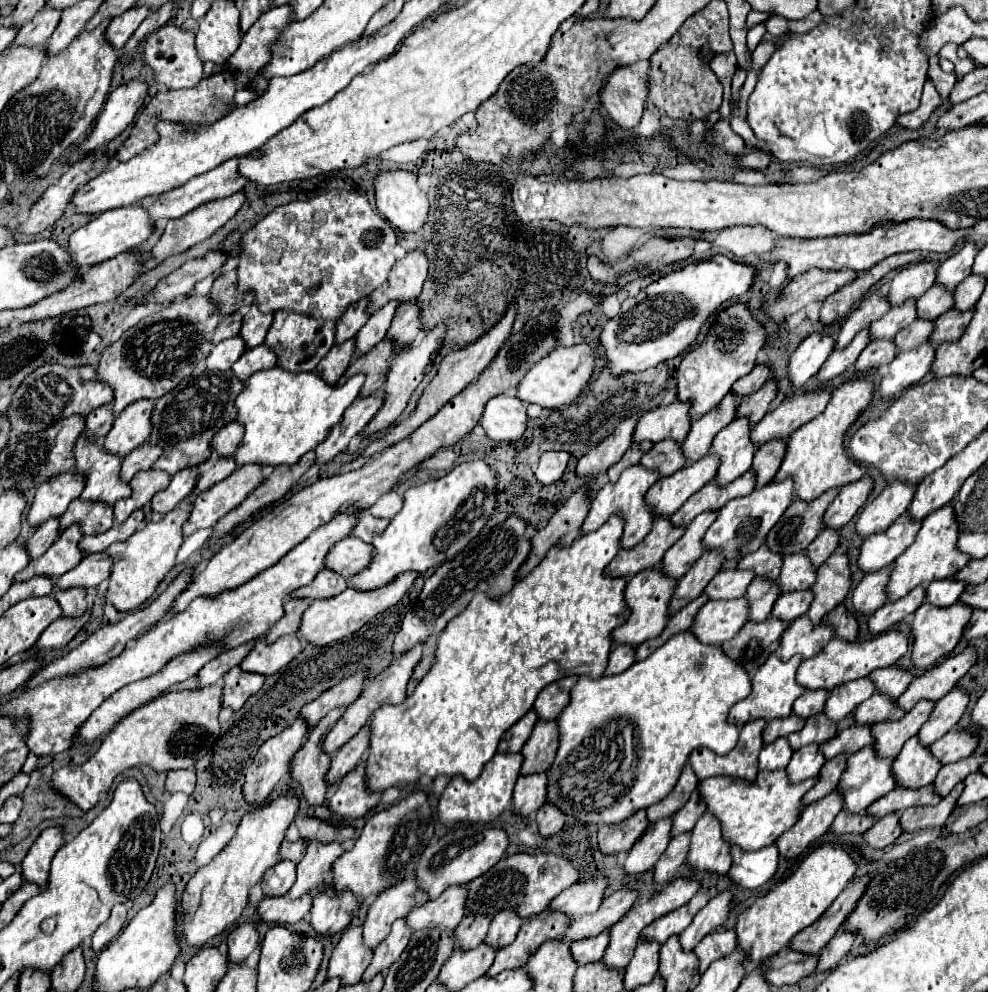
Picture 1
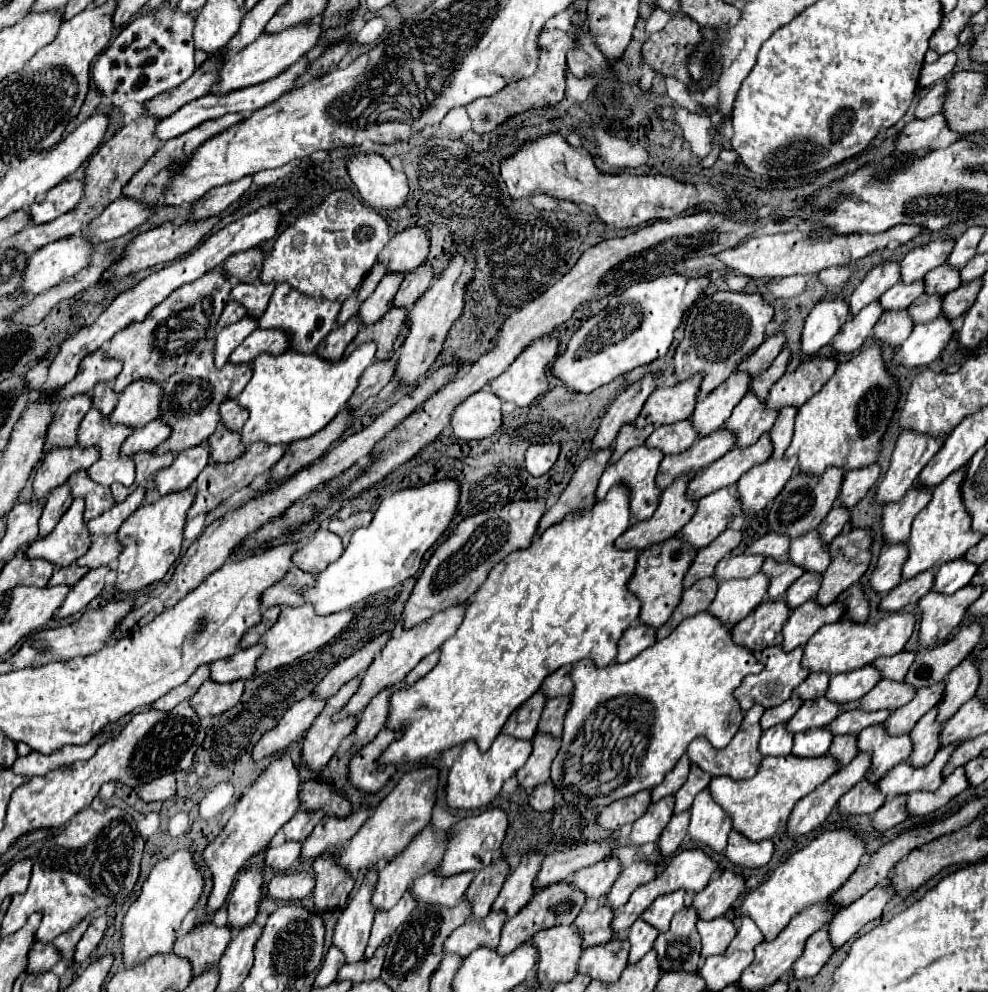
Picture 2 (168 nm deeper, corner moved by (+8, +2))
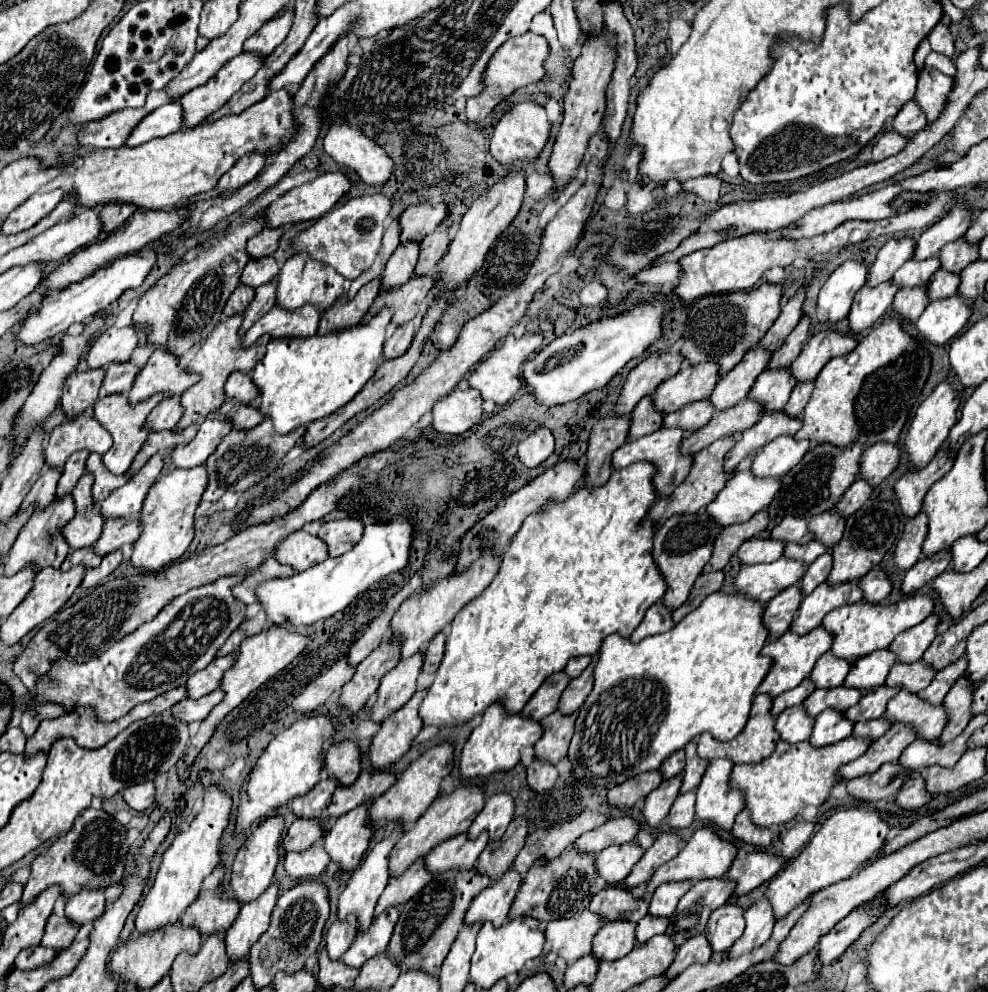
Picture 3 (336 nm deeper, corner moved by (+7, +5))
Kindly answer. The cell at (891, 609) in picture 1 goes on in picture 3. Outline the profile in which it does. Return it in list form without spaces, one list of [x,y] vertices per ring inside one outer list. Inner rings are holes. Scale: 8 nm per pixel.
[[[950,552],[948,554],[936,554],[936,558],[922,558],[918,560],[904,576],[902,582],[902,594],[914,594],[928,582],[932,582],[936,576],[940,576],[950,566]]]

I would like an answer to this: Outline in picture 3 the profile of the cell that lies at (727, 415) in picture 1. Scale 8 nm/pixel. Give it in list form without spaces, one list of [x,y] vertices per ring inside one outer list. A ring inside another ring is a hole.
[[[760,346],[750,348],[744,358],[726,374],[718,380],[710,402],[714,410],[726,410],[730,406],[736,406],[740,400],[746,398],[748,390],[752,388],[754,380],[766,370],[766,364],[770,360],[768,350],[762,350]]]

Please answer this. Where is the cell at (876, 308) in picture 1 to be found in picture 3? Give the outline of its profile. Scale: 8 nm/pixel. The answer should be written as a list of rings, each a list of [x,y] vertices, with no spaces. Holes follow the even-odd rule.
[[[910,238],[888,240],[888,242],[880,248],[880,252],[878,252],[878,256],[876,256],[876,260],[874,260],[874,264],[872,264],[870,270],[868,270],[866,286],[872,286],[872,288],[874,288],[874,286],[878,286],[878,284],[882,284],[882,282],[890,282],[892,276],[894,276],[894,272],[896,272],[906,260],[912,258],[914,246],[916,246],[916,244],[914,244]]]

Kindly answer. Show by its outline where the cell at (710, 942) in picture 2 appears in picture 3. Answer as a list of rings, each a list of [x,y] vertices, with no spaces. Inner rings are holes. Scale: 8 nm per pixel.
[[[724,904],[716,908],[706,926],[706,940],[710,942],[714,952],[726,952],[740,936],[744,930],[744,916],[742,908],[738,904]]]

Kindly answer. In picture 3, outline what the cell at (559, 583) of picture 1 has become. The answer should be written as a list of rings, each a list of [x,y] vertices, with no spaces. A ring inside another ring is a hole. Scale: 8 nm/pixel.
[[[636,462],[630,464],[628,468],[622,470],[614,470],[610,480],[600,486],[600,488],[580,488],[576,492],[572,492],[564,502],[550,502],[542,514],[534,514],[528,516],[522,524],[522,528],[516,532],[514,540],[510,542],[506,554],[502,556],[502,564],[498,574],[494,576],[492,584],[476,598],[472,600],[468,606],[464,606],[464,610],[460,610],[460,614],[456,614],[456,618],[450,624],[450,632],[446,636],[446,652],[442,658],[440,668],[436,670],[436,678],[432,682],[432,686],[426,692],[426,698],[422,700],[422,720],[424,726],[436,726],[436,728],[444,728],[444,726],[460,726],[466,724],[468,718],[476,718],[480,714],[484,714],[484,710],[494,704],[500,702],[502,708],[506,710],[506,714],[518,714],[524,704],[530,700],[530,696],[540,688],[540,684],[552,676],[554,672],[564,670],[566,662],[574,656],[584,656],[584,654],[596,654],[596,650],[600,648],[602,638],[610,636],[610,634],[620,634],[622,638],[630,638],[630,634],[636,630],[636,626],[642,622],[646,610],[656,604],[664,592],[666,592],[666,582],[662,580],[654,560],[652,560],[652,534],[654,534],[654,526],[650,522],[642,524],[642,518],[646,516],[648,508],[652,506],[656,494],[654,494],[654,486],[652,486],[652,474],[654,468],[648,462]]]

